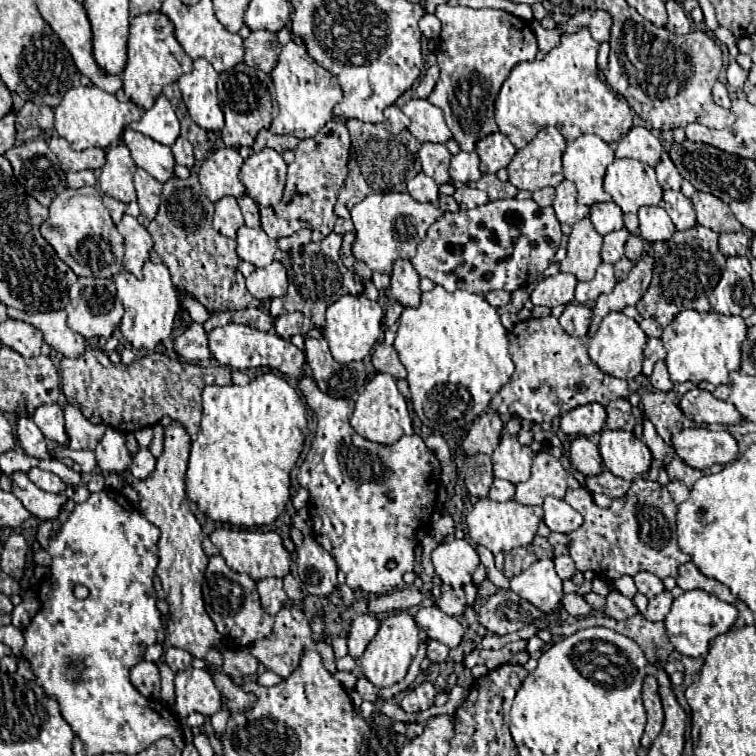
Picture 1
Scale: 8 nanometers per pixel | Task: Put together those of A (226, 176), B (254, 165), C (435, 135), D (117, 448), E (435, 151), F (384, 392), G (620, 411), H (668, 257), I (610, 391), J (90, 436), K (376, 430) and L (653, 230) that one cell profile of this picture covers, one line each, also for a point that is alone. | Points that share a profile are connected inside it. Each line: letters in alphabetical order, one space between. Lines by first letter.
A
B
C
D
E
F K
G
H
I
J
L

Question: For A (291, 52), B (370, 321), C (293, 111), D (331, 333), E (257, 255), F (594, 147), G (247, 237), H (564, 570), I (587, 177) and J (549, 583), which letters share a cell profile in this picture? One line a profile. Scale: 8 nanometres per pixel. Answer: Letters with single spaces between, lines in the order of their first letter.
A C
B D
E G
F I
H
J

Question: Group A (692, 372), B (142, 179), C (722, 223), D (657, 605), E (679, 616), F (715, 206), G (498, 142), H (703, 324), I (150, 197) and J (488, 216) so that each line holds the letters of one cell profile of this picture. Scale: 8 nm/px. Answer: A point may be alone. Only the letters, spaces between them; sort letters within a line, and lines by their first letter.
A H
B I
C F
D
E
G
J

